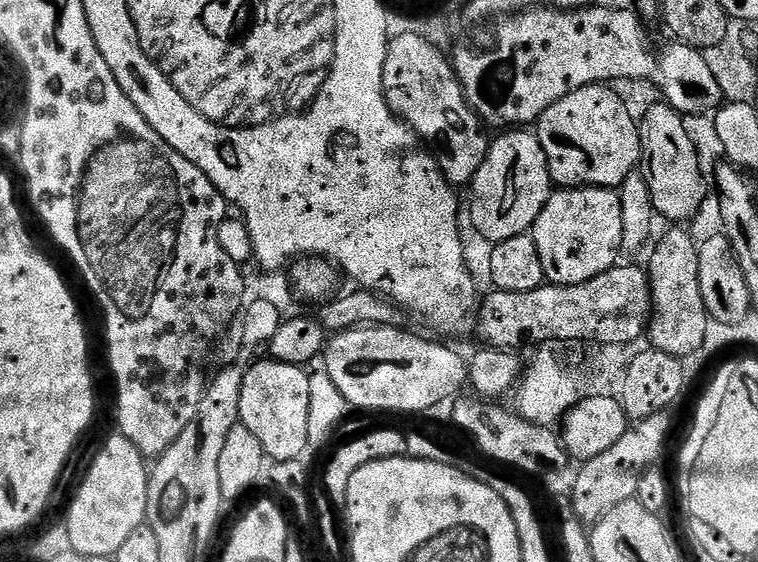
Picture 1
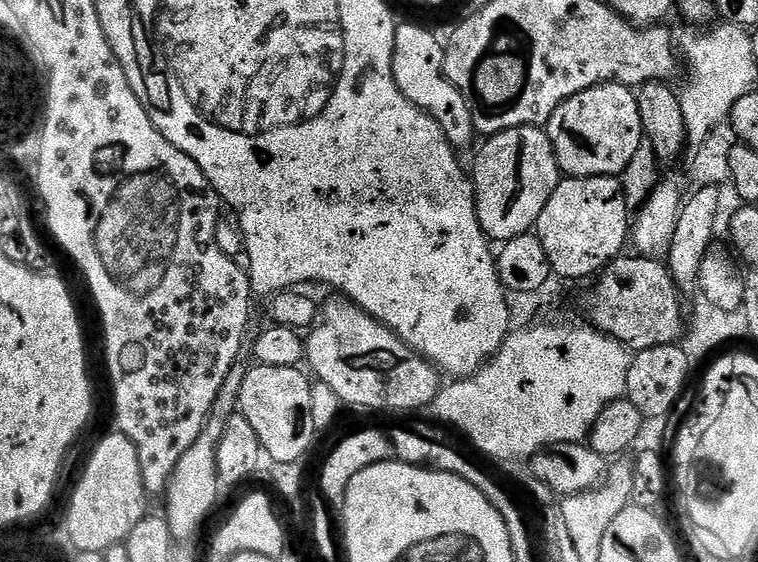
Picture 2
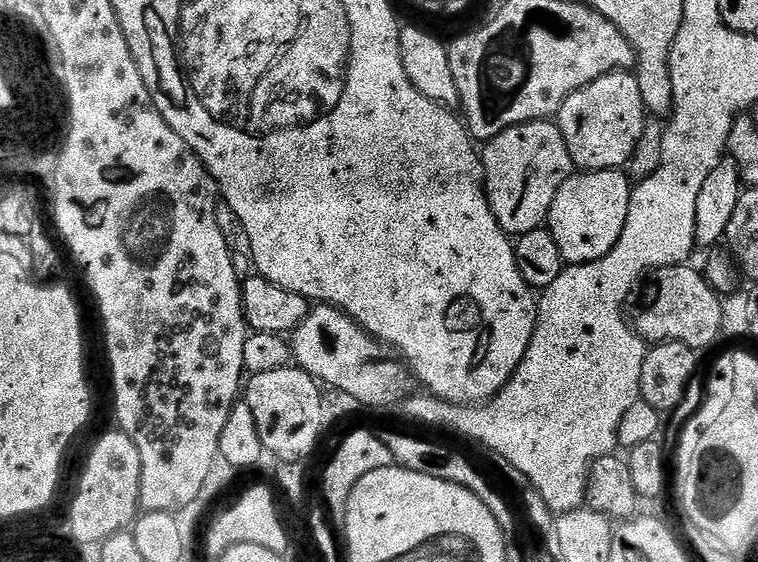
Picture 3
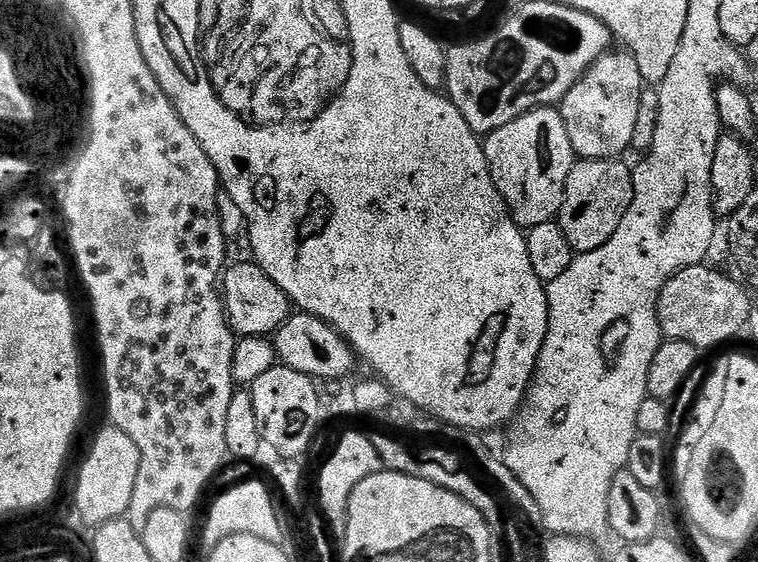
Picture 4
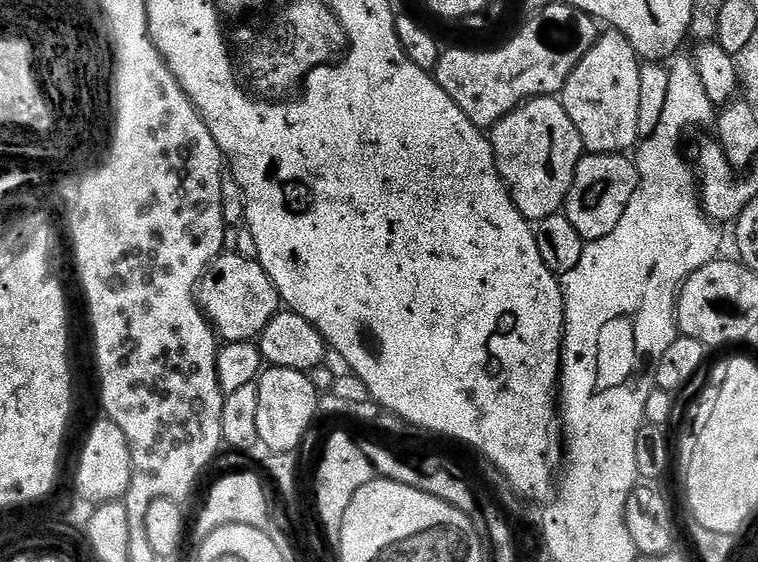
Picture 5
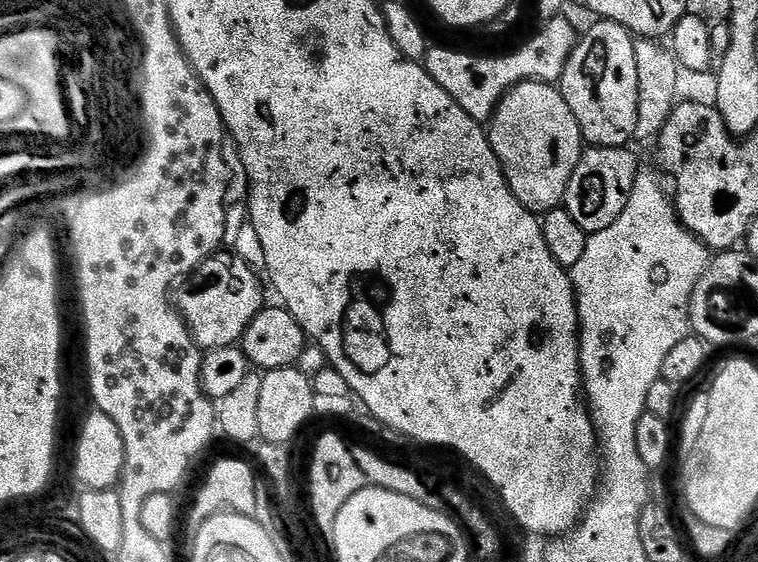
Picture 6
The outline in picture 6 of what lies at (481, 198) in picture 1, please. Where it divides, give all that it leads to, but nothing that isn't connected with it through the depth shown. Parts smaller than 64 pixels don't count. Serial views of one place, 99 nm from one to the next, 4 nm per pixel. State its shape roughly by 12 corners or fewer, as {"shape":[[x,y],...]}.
{"shape":[[514,86],[486,131],[514,198],[563,205],[586,141],[559,87]]}

